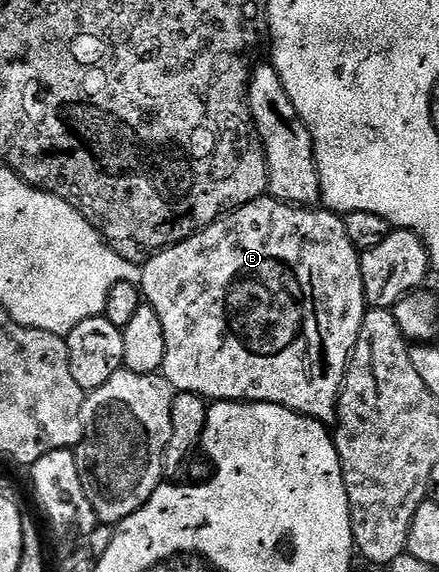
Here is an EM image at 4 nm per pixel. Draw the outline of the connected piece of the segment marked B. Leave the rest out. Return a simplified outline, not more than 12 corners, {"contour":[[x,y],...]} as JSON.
{"contour":[[266,196],[141,266],[182,394],[332,423],[342,215]]}

